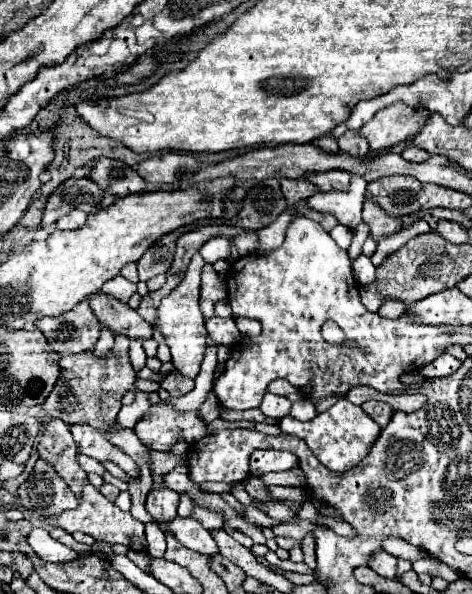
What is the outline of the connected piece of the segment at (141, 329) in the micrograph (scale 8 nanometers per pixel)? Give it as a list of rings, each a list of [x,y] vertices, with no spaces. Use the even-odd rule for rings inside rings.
[[[102,292],[94,294],[90,296],[90,308],[100,324],[104,324],[114,336],[122,334],[136,340],[152,338],[152,326],[136,310],[116,298],[110,298]]]

